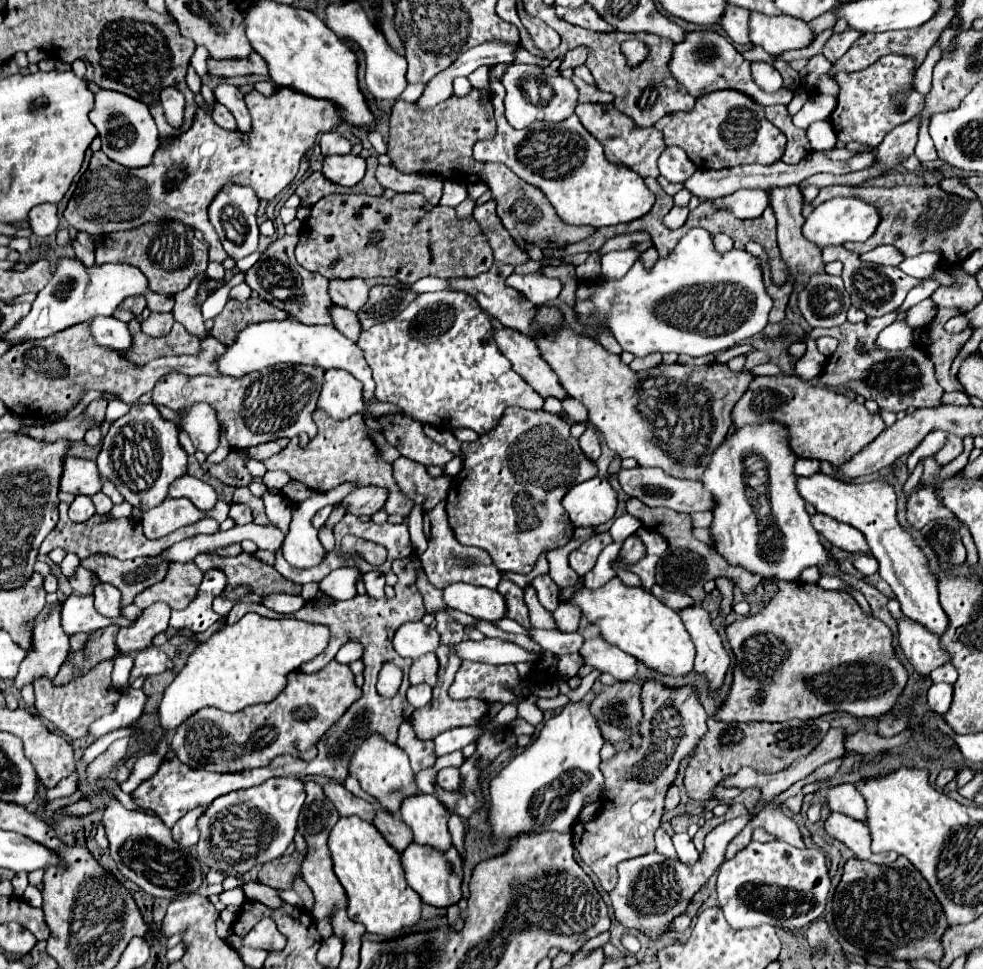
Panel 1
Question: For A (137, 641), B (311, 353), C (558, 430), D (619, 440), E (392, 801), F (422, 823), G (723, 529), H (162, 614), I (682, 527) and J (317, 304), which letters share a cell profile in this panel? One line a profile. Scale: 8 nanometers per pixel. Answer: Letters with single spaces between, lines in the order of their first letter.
A H
B
C
D
E
F
G
I
J

